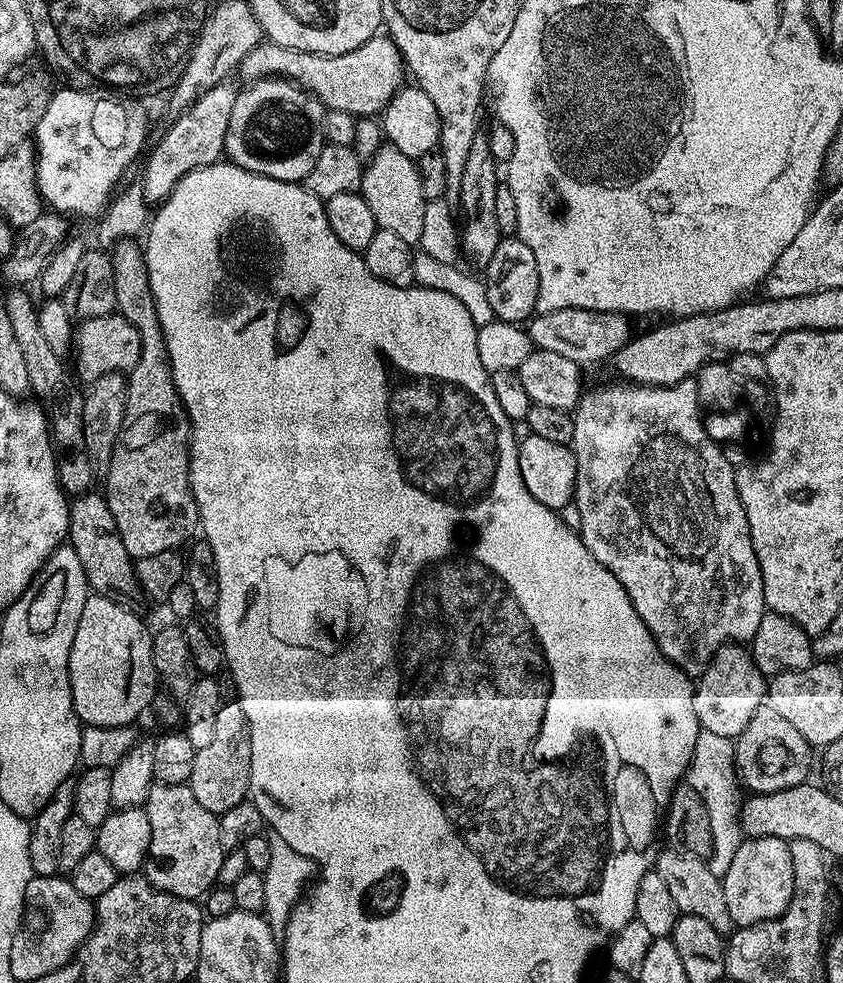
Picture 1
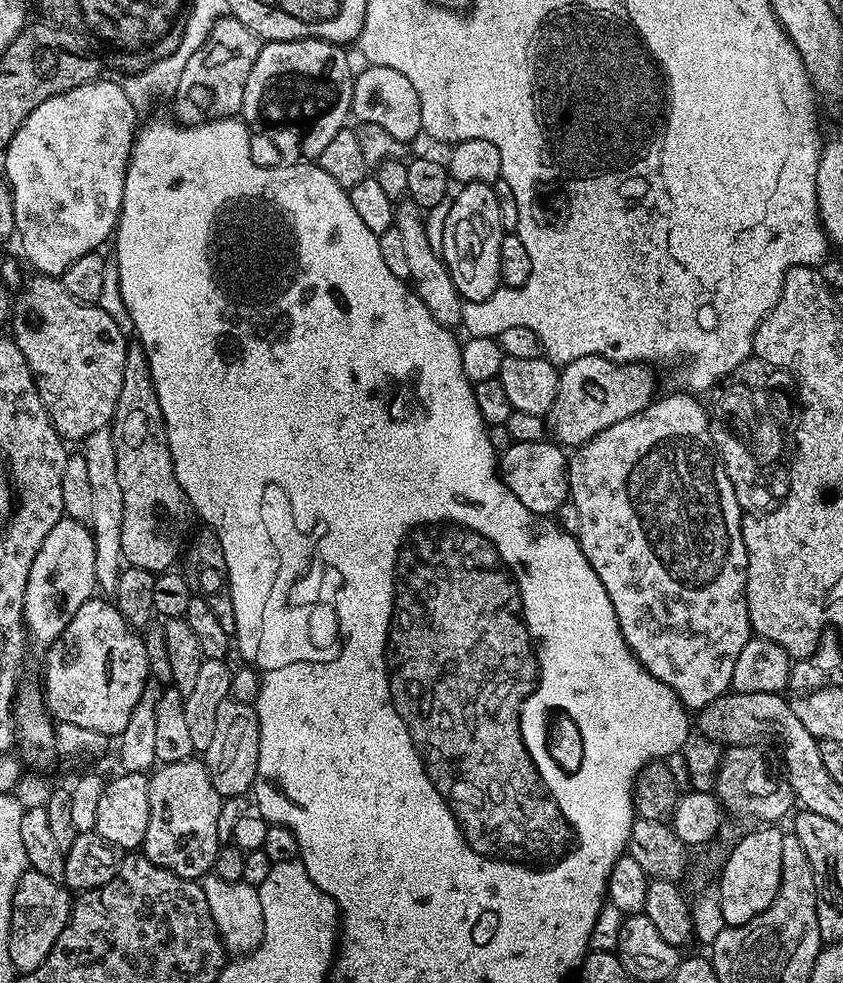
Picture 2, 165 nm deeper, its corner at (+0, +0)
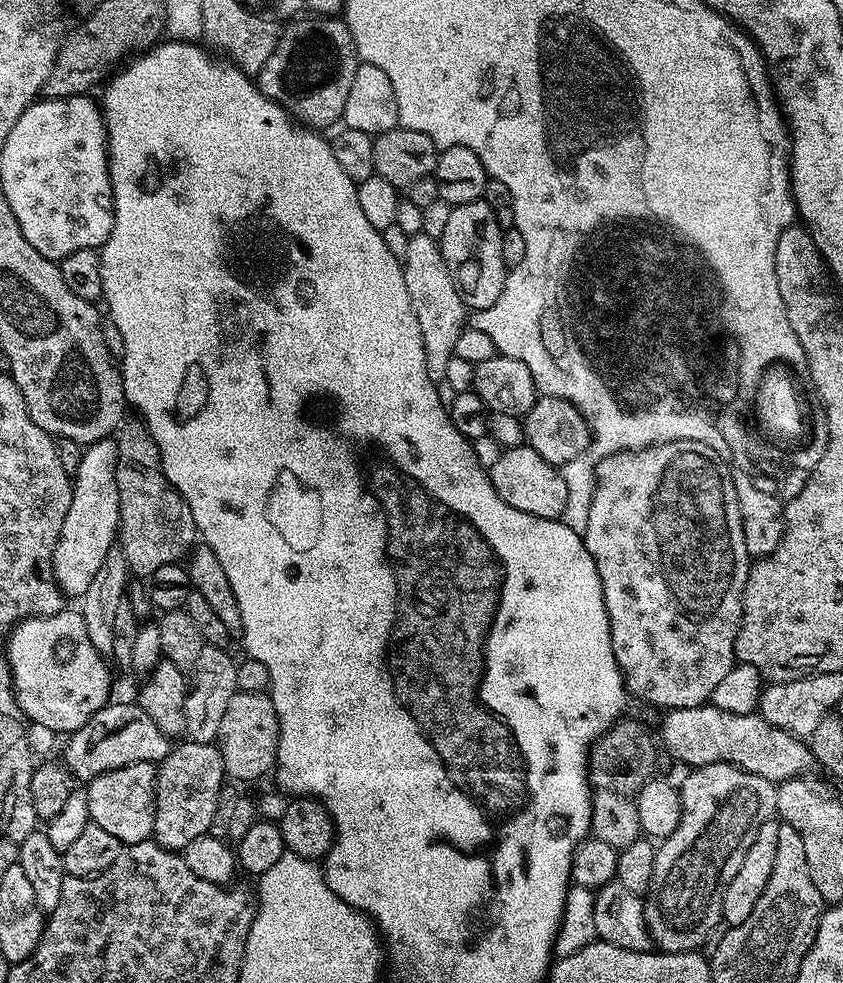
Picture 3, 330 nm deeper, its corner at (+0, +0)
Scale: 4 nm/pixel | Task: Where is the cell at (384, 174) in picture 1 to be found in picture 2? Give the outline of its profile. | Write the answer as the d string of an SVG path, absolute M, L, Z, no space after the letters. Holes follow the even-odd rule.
M404 202L395 209L394 226L402 234L403 251L406 253L407 265L410 266L408 280L418 298L430 310L430 314L442 327L455 329L463 321L464 310L458 290L454 286L448 267L444 265L444 257L430 248L426 238L425 217L421 209L411 202Z

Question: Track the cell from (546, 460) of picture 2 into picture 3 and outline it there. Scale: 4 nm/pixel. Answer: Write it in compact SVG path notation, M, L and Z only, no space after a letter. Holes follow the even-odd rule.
M527 446L506 448L499 454L501 456L493 462L492 468L490 464L490 475L494 490L505 502L514 506L514 510L522 510L526 514L534 514L538 518L554 520L563 517L566 510L566 482L563 471L557 465L546 462L546 458L542 458L542 454L538 454Z

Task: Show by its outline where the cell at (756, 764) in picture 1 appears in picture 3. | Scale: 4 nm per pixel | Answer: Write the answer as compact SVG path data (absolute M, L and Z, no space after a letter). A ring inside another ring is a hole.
M707 764L692 768L689 776L678 784L680 793L680 821L666 839L659 841L650 876L646 903L645 924L655 947L662 952L695 952L703 949L708 935L717 931L722 924L722 898L730 878L738 874L746 850L754 843L762 822L776 816L777 785L758 774L734 767L733 764Z

